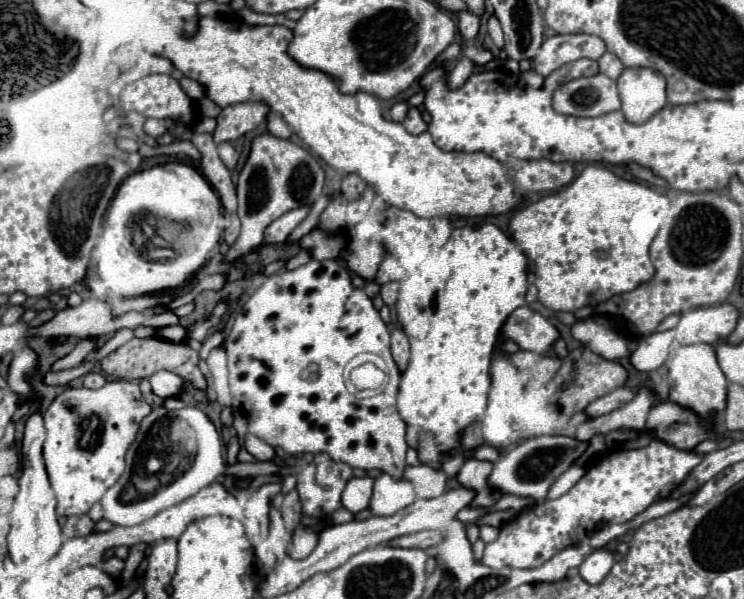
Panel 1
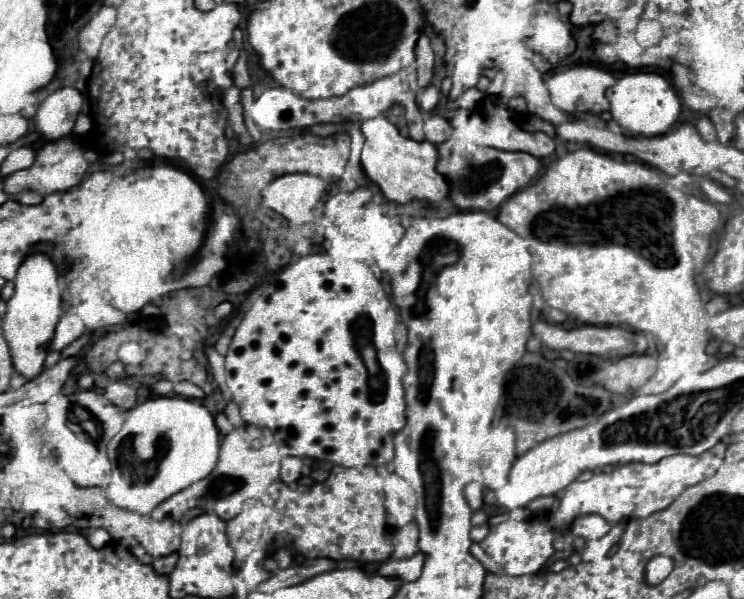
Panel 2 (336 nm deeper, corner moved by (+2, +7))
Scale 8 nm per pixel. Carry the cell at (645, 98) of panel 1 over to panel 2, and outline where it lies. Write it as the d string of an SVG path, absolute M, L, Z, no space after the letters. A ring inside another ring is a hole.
M626 73L608 89L606 93L610 101L612 119L628 133L638 137L660 137L666 135L680 115L680 99L672 89L668 77L658 73Z

